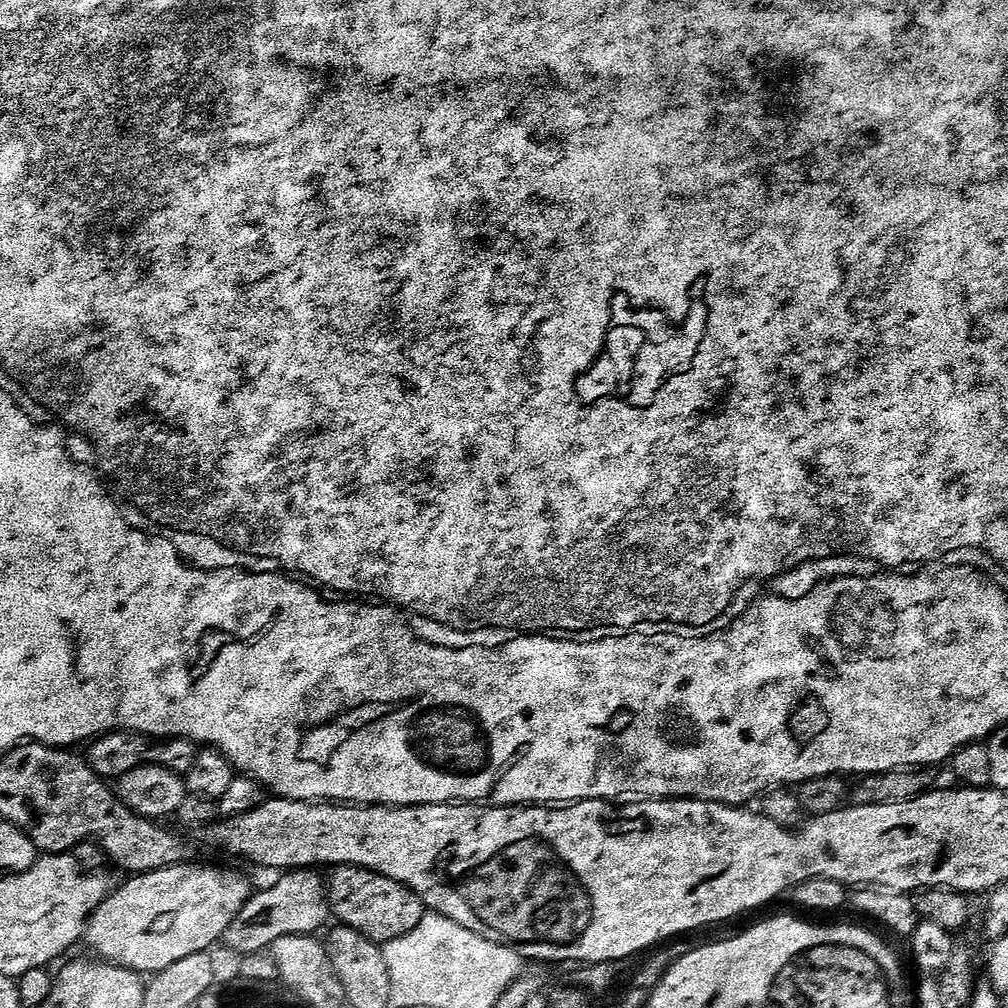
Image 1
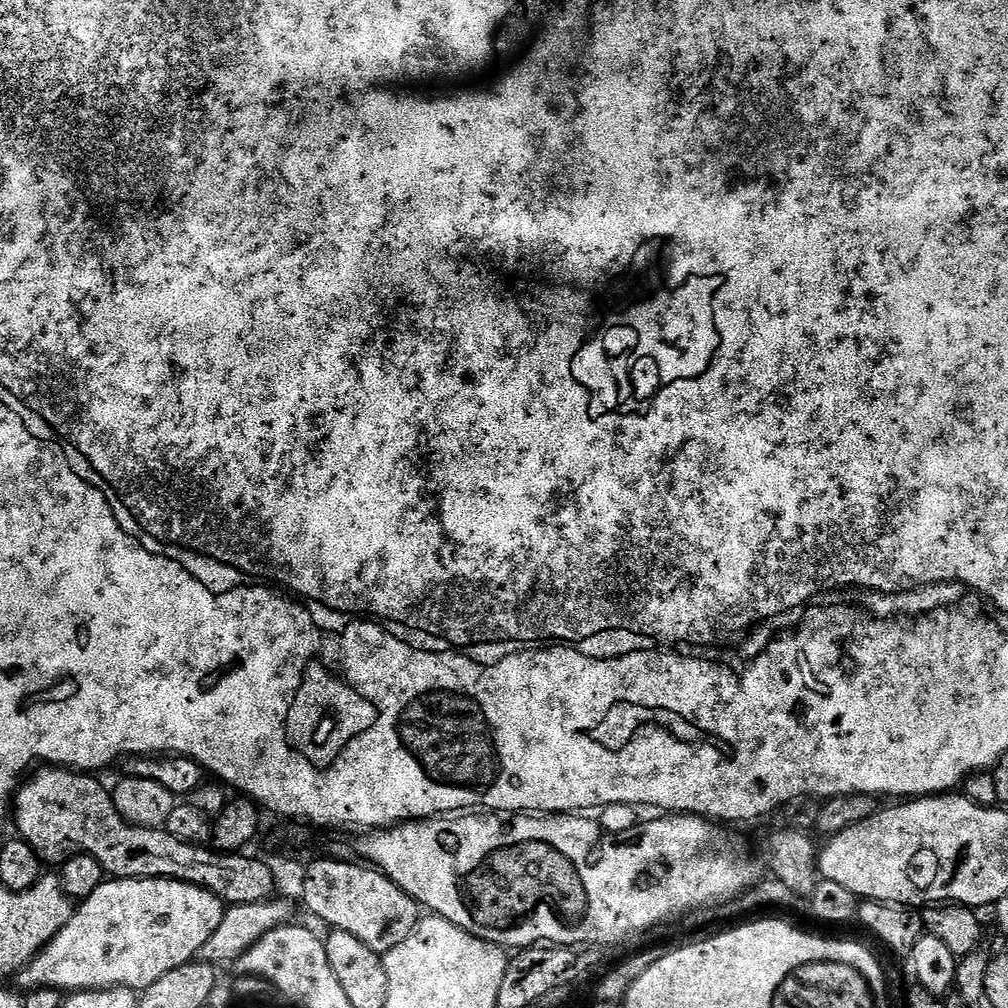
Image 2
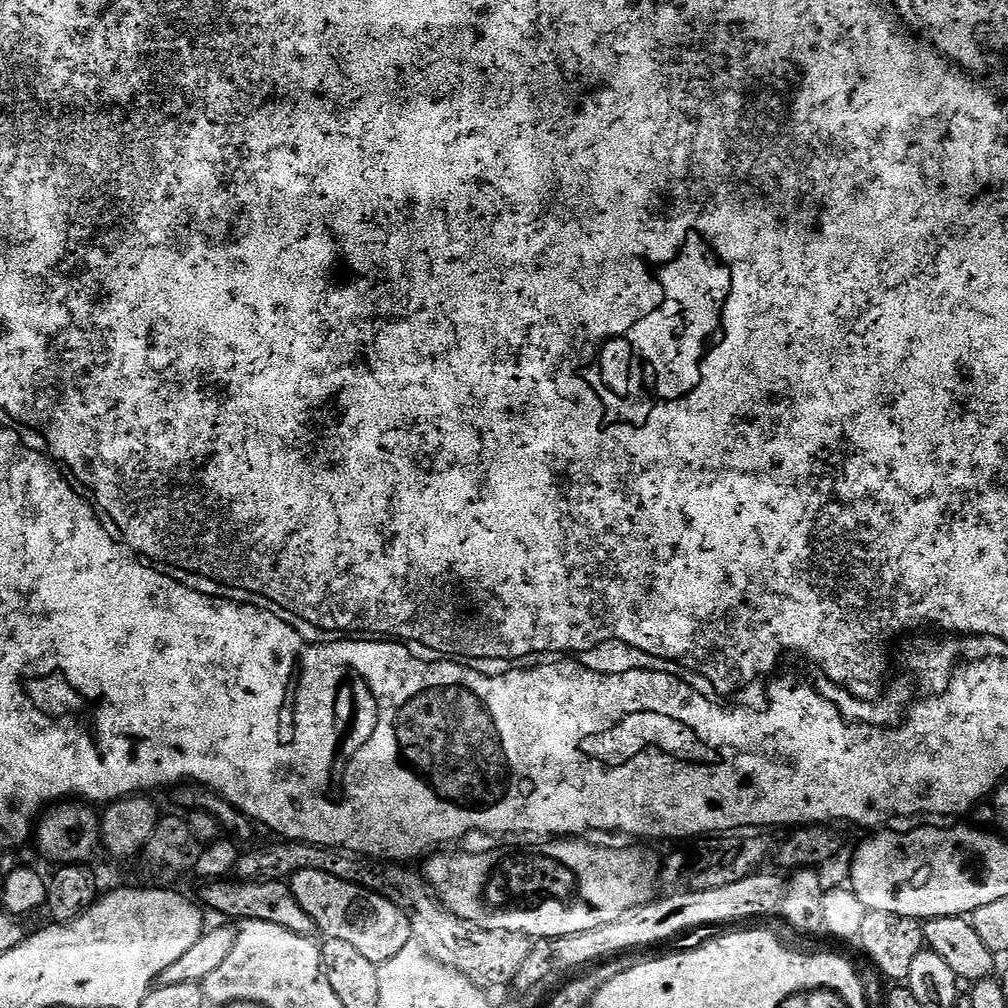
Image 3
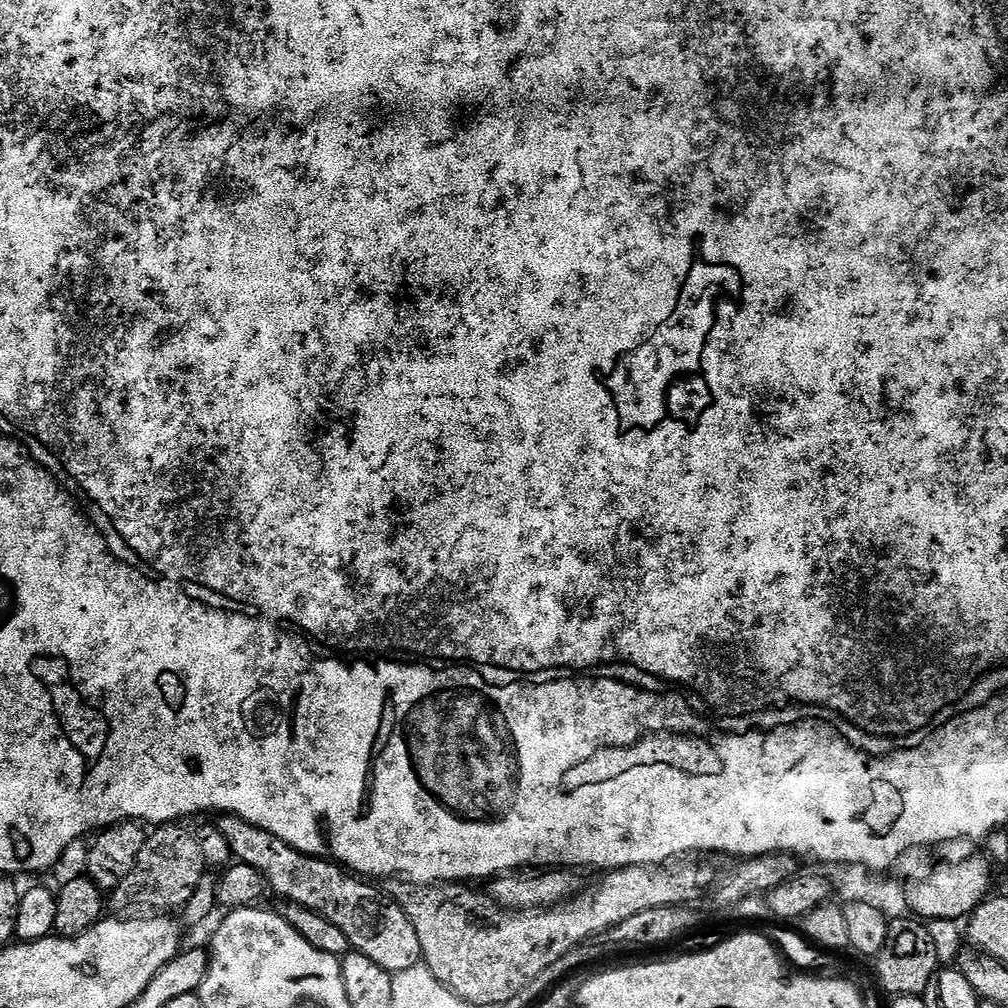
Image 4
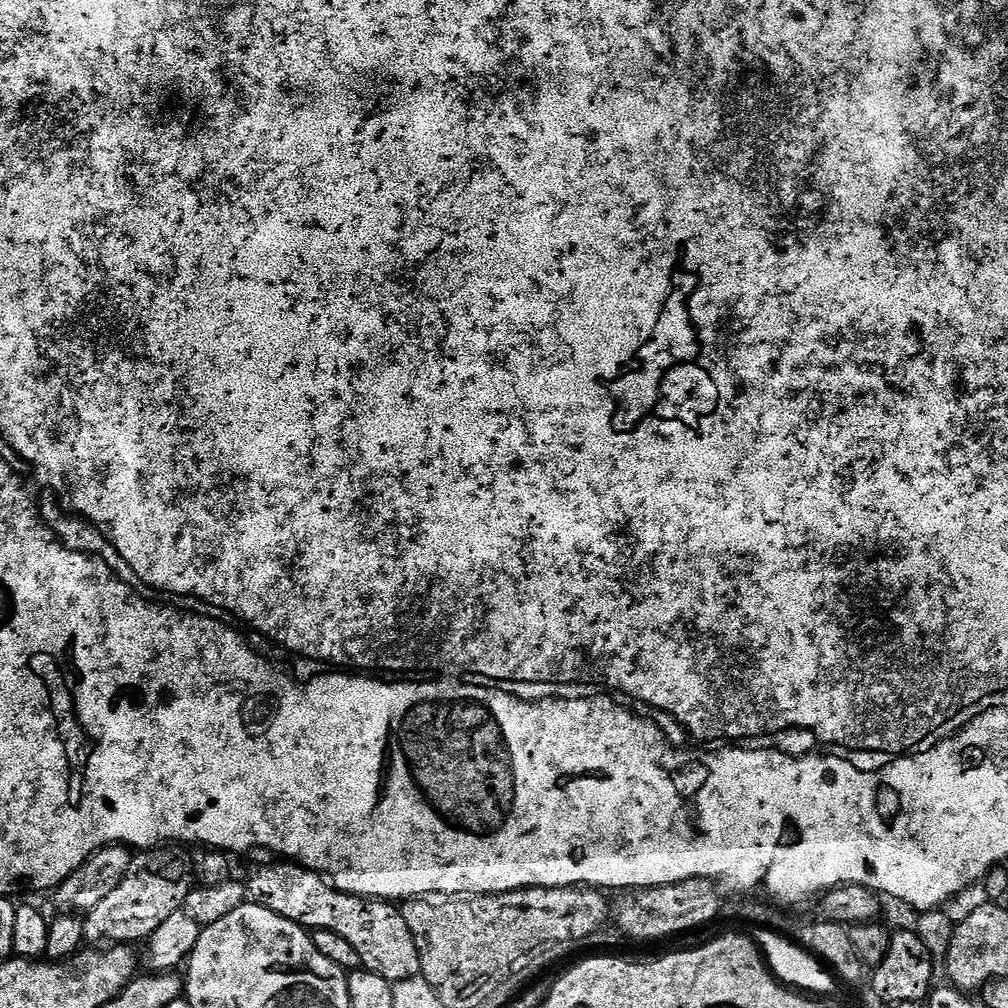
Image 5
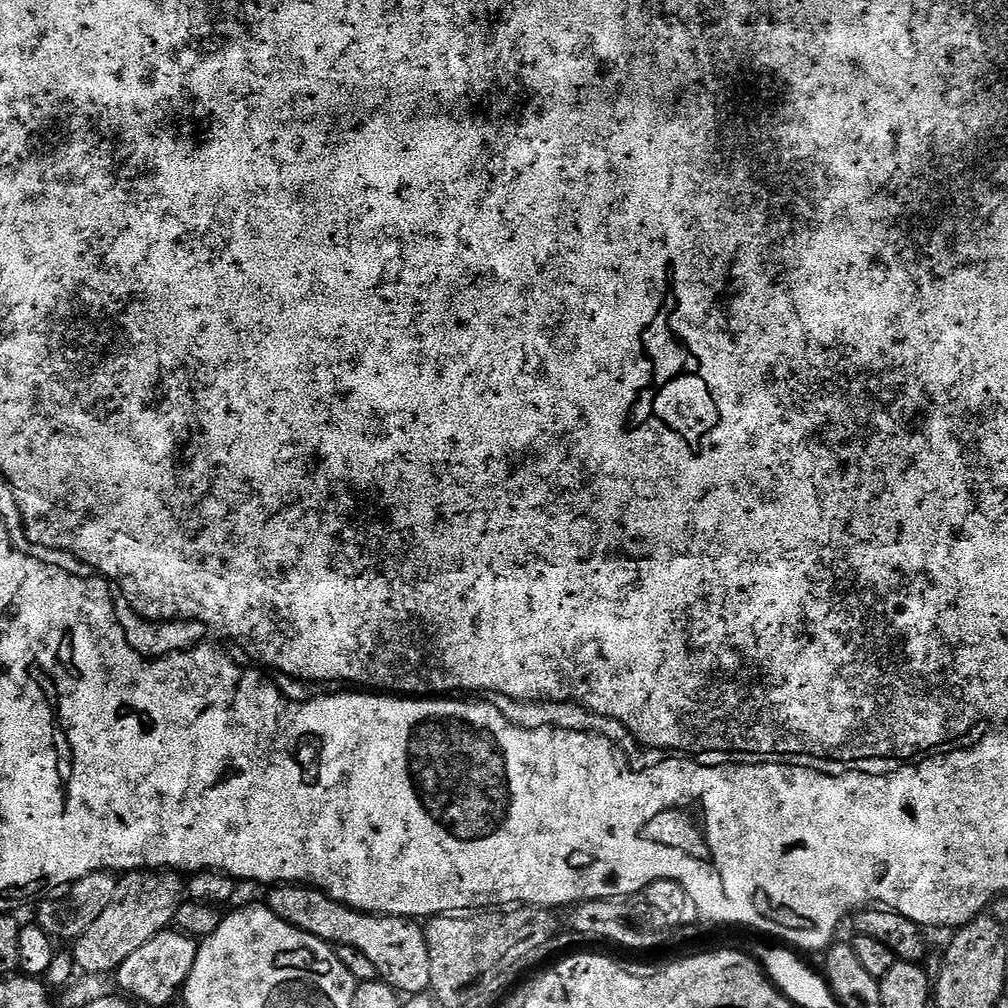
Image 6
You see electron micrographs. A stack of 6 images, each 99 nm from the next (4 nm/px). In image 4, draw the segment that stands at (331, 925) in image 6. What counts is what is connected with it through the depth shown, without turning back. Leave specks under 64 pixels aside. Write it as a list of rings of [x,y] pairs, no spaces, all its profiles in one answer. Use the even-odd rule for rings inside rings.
[[[220,818],[215,826],[230,842],[233,857],[246,866],[254,866],[264,875],[267,887],[272,888],[293,905],[300,905],[328,919],[346,934],[351,947],[357,952],[374,958],[382,970],[397,973],[419,965],[422,957],[418,934],[406,914],[383,891],[371,888],[371,883],[349,874],[341,865],[319,856],[307,856],[294,850],[286,842],[274,838],[274,834],[263,832],[247,824],[245,820]]]

